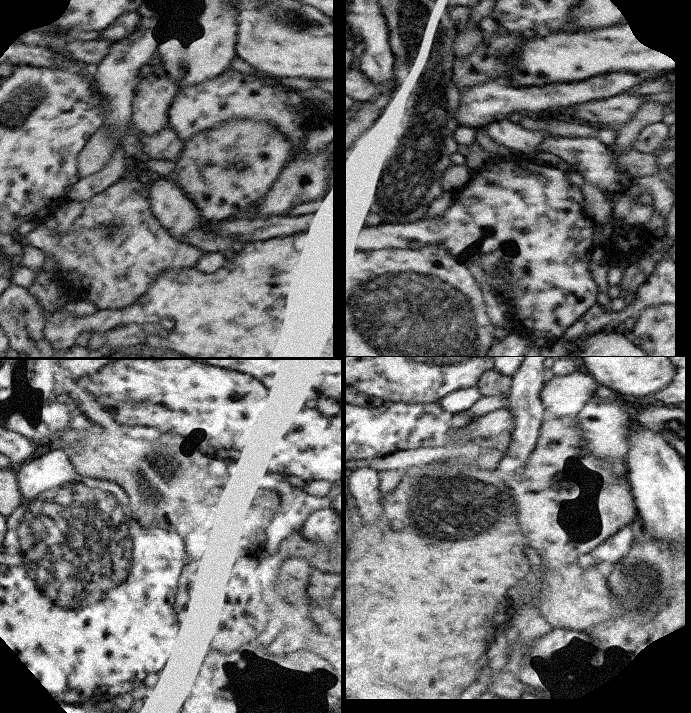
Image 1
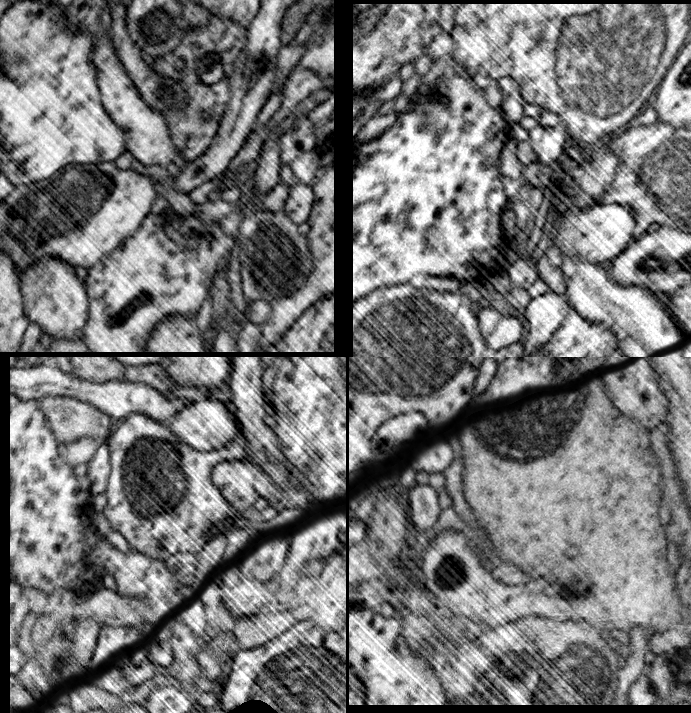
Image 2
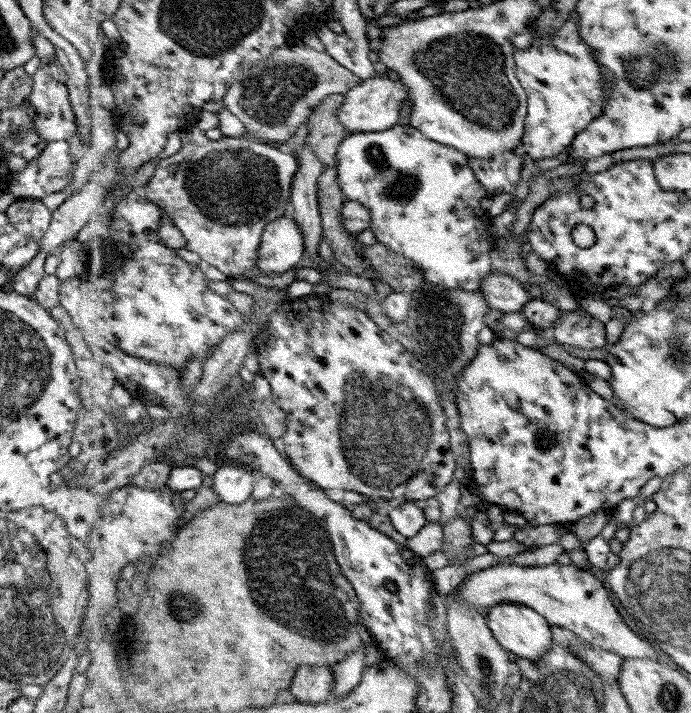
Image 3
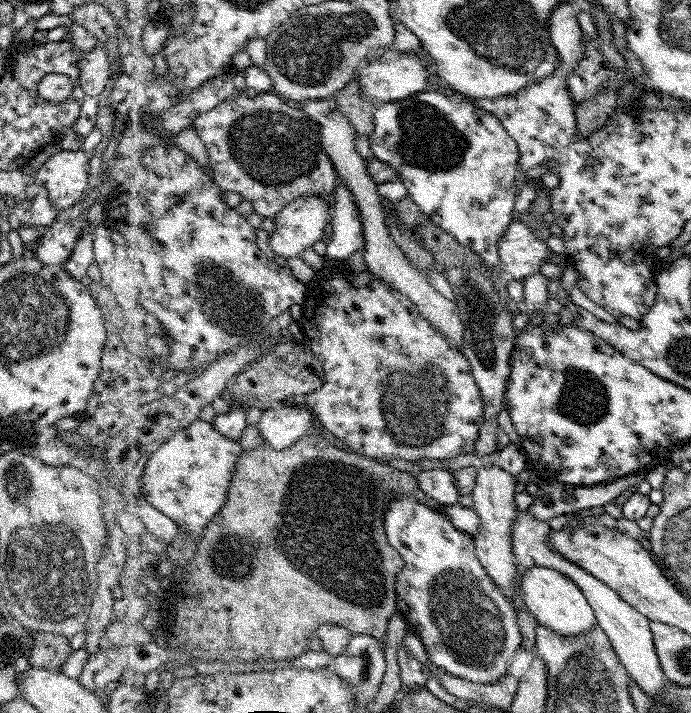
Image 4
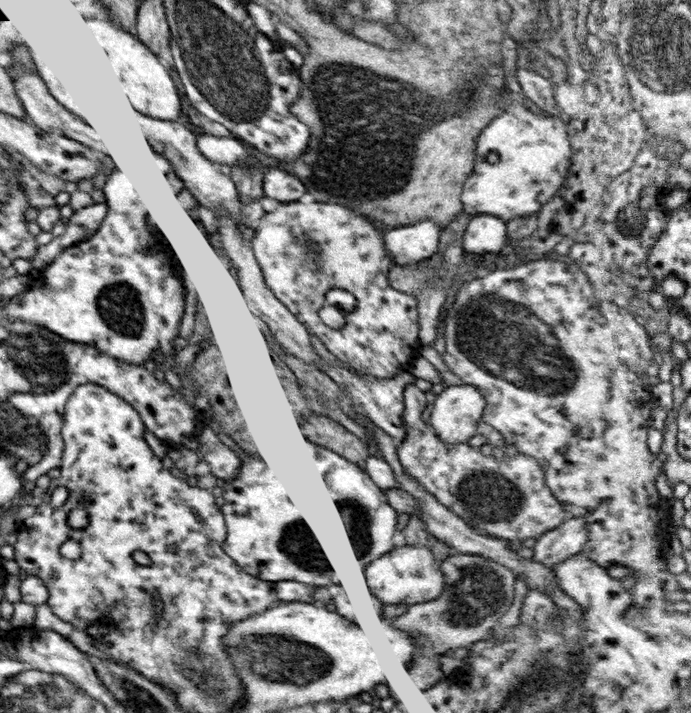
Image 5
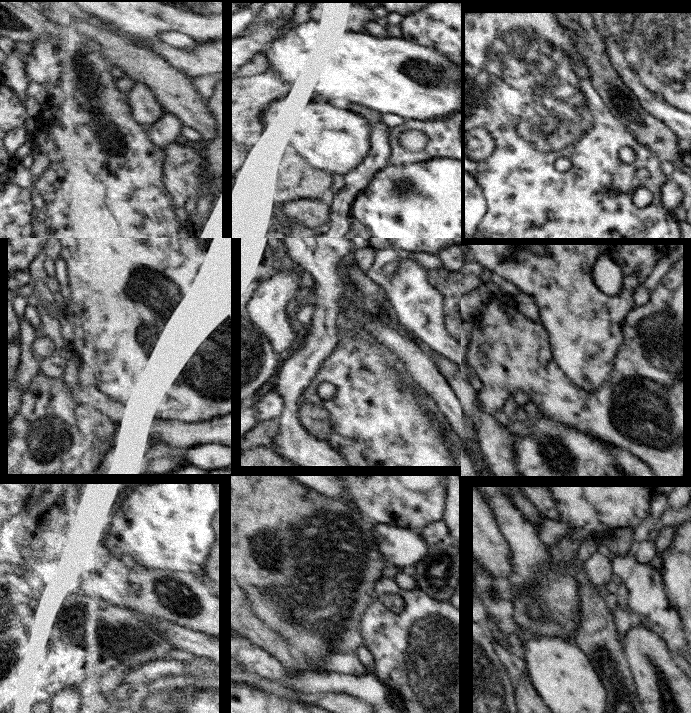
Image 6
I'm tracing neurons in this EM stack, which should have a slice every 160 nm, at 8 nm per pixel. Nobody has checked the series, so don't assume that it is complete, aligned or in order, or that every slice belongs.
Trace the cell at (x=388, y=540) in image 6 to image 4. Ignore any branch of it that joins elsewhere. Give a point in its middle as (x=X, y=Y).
(x=439, y=484)

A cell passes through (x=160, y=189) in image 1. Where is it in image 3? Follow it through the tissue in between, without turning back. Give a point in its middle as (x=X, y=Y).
(x=283, y=245)

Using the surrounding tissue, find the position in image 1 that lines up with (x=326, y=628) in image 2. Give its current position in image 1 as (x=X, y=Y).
(x=139, y=498)

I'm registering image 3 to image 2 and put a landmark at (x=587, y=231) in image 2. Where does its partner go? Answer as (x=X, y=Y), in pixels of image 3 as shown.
(x=514, y=597)

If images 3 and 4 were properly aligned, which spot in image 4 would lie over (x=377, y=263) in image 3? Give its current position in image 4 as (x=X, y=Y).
(x=416, y=221)

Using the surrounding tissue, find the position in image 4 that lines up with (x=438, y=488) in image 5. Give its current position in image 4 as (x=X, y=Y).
(x=321, y=167)

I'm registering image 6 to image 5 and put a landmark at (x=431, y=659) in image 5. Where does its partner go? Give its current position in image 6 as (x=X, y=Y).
(x=307, y=40)

